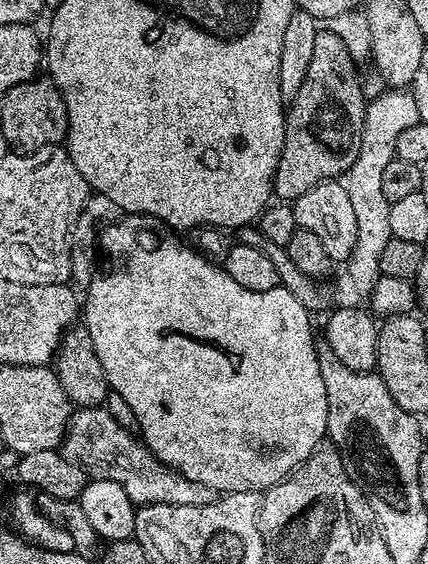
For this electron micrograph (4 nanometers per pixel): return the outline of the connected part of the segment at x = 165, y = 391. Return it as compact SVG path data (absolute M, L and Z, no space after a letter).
M128 213L122 214L100 232L97 274L84 292L85 299L83 295L83 326L91 333L91 345L99 357L99 365L103 365L111 390L119 393L119 397L123 397L123 401L127 401L127 406L135 412L140 438L159 461L177 470L183 477L207 485L218 493L264 493L286 479L323 442L329 429L327 389L323 389L323 376L319 373L315 334L309 324L311 312L281 286L266 291L243 289L243 285L238 285L224 266L206 258L200 250L192 247L192 251L183 240L173 235L176 234L155 217Z

